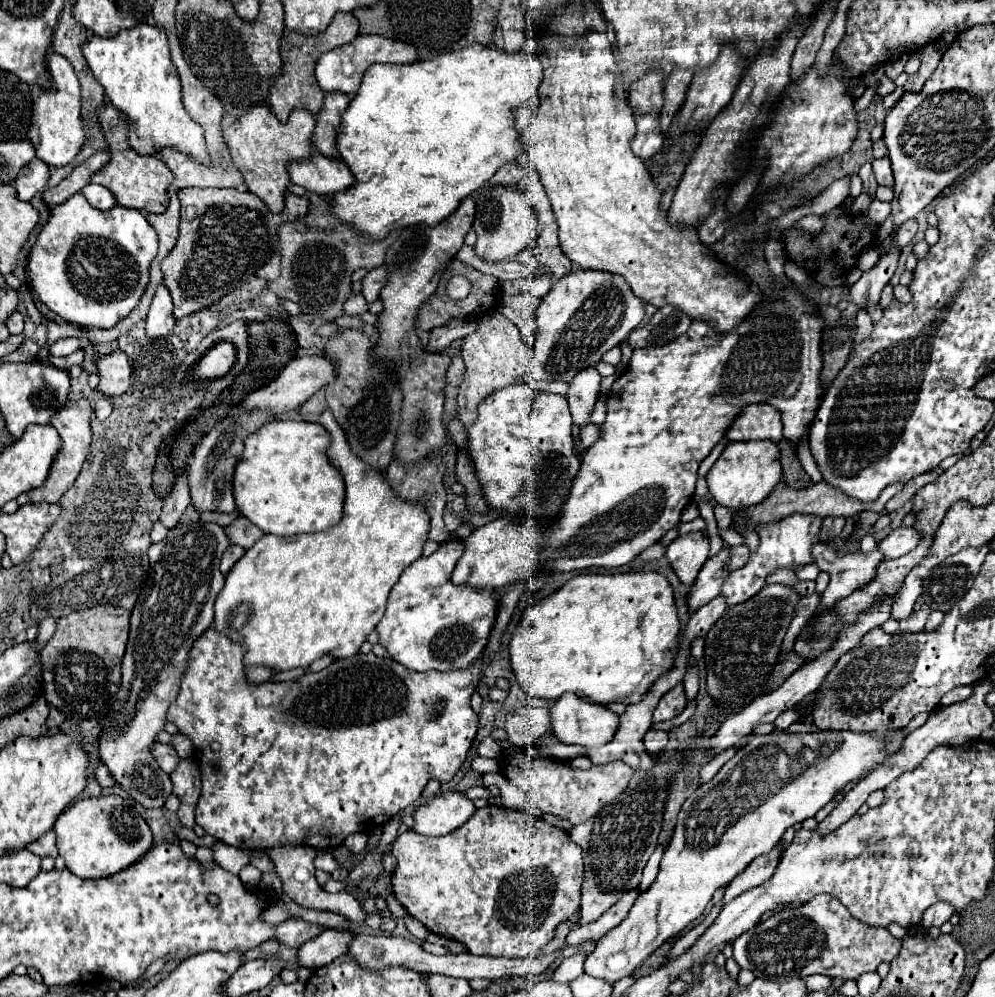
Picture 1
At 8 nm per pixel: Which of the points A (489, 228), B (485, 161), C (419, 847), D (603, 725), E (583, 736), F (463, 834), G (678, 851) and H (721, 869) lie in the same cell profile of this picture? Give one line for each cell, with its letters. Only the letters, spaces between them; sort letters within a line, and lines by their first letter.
A
B
C F
D E
G H

